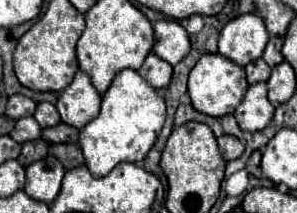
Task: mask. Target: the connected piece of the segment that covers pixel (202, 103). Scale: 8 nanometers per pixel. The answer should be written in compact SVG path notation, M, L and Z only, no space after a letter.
M204 54L196 66L190 72L188 78L188 96L192 100L192 106L206 114L206 116L226 116L232 114L236 110L236 106L240 104L240 100L244 98L248 88L246 76L244 76L244 68L234 64L232 60L220 56L220 54Z

